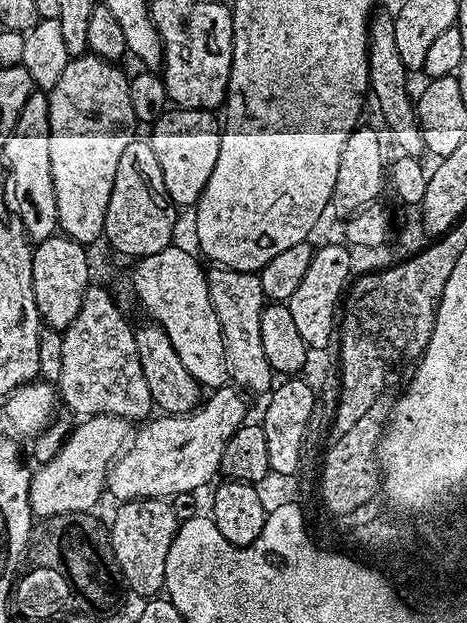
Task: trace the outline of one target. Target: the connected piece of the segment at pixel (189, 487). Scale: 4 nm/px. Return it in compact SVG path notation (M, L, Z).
M232 386L217 388L209 396L212 397L209 400L207 397L202 406L193 408L191 412L160 414L149 419L141 427L145 428L137 434L136 441L134 441L134 436L131 443L121 451L112 467L108 469L107 495L115 496L120 502L173 498L183 492L195 493L203 484L210 483L209 485L211 485L217 479L215 476L218 476L220 472L220 463L222 462L222 454L226 450L226 442L230 442L232 435L246 423L247 416L244 415L248 412L248 404L243 400L245 397Z

